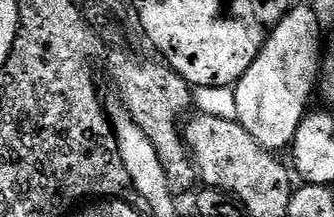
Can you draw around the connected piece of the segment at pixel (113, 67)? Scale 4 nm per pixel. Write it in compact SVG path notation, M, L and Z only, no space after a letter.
M119 50L110 53L113 55L109 58L109 74L119 85L124 110L145 132L145 136L149 137L150 143L161 157L162 168L165 170L171 194L176 198L181 198L189 190L194 191L199 182L198 170L183 145L182 133L179 131L179 121L194 105L193 88L166 63L158 61L155 63L151 60L140 61L123 52Z

